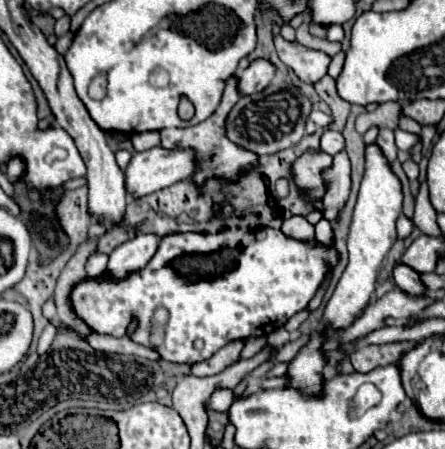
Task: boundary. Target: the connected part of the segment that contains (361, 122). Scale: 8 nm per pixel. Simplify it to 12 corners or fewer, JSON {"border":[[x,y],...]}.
{"border":[[384,102],[374,112],[360,114],[356,130],[398,128],[400,102]]}

